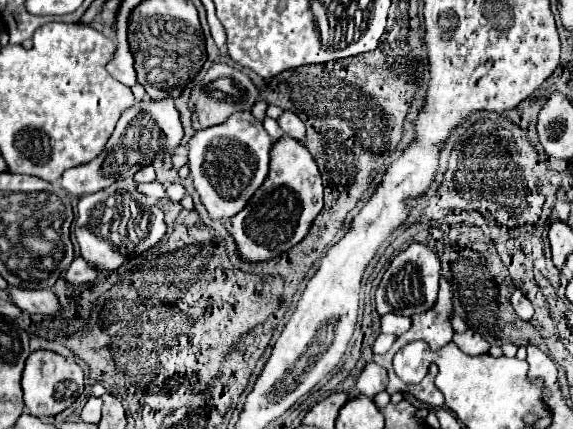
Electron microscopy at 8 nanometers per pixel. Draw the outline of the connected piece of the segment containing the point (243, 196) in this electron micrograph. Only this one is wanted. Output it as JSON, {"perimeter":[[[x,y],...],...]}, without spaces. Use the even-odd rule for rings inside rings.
{"perimeter":[[[236,112],[224,124],[200,130],[190,140],[192,182],[212,220],[224,222],[238,214],[266,180],[272,140],[250,112]]]}

